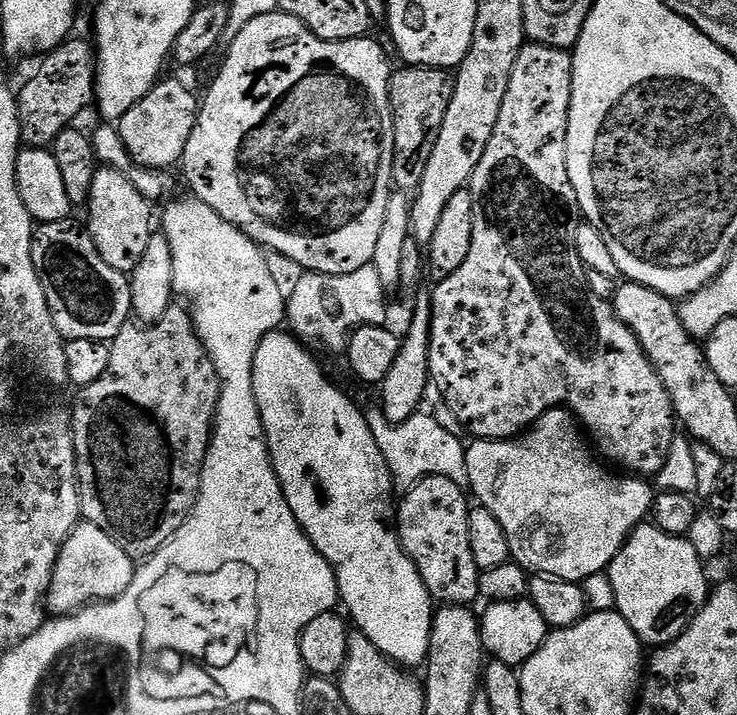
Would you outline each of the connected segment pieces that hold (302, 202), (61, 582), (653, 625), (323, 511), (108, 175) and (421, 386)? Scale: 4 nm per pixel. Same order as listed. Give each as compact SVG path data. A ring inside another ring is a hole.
M279 10L271 12L270 14L262 14L262 18L254 18L254 22L247 24L238 34L238 38L234 38L227 45L228 53L224 56L224 65L221 66L220 73L213 78L212 85L208 88L208 93L202 96L200 112L196 115L194 134L190 134L190 142L186 142L182 169L184 168L184 176L188 179L189 186L192 187L191 195L197 200L206 202L206 206L210 206L210 210L214 210L222 218L226 218L226 222L230 222L239 232L249 236L255 244L259 244L265 249L273 248L278 255L285 256L288 260L293 260L293 262L300 267L300 270L304 272L317 272L318 274L330 274L331 276L354 274L354 270L362 270L362 266L372 263L374 249L378 247L378 233L382 231L382 218L386 218L386 202L392 197L394 191L394 185L392 183L392 167L394 166L394 122L392 121L390 90L388 89L394 68L393 65L388 65L388 56L384 53L383 46L380 45L378 41L372 39L373 38L361 38L359 40L323 40L314 35L298 18L294 18L290 14Z
M87 522L77 524L70 538L62 546L54 566L52 581L48 583L46 608L52 614L78 611L93 602L115 600L128 589L132 581L134 561L98 526Z
M654 522L640 524L628 535L628 541L608 565L606 575L610 578L610 586L614 586L615 611L619 612L622 618L626 618L630 630L634 630L641 645L669 644L684 633L692 617L696 616L698 610L702 610L702 606L708 601L710 583L708 584L704 568L705 561L701 560L698 550L690 546L688 539L666 534Z
M277 330L269 332L266 338L262 338L262 342L258 346L258 354L254 354L254 398L258 402L258 414L262 418L264 437L268 443L268 453L272 459L276 477L282 486L290 510L294 510L294 518L298 522L298 526L304 531L306 538L310 538L310 542L316 547L318 554L322 554L322 558L326 558L326 562L330 562L330 566L336 569L340 604L342 608L345 608L343 611L350 617L351 623L359 631L364 632L366 638L370 638L370 642L374 642L374 646L382 655L387 656L389 660L403 666L405 669L415 669L415 664L423 665L428 658L434 601L432 595L426 590L414 562L410 562L410 558L400 545L396 527L398 504L395 499L392 501L394 489L390 478L390 470L386 466L386 458L382 454L382 450L378 450L378 442L374 442L374 434L366 422L361 405L356 405L338 385L331 384L328 381L327 374L320 369L319 362L307 351L311 352L295 335L284 330Z
M97 167L94 186L90 186L90 198L86 205L86 227L106 266L130 274L136 269L138 262L142 262L142 254L146 254L146 246L150 246L150 238L154 234L152 208L153 201L138 194L134 182L130 182L126 172Z
M427 291L416 296L416 305L412 308L412 321L408 329L402 332L400 353L390 366L390 374L378 386L380 400L378 407L384 411L385 418L391 424L406 422L415 412L421 411L424 395L430 392L430 326L432 325L432 297Z

